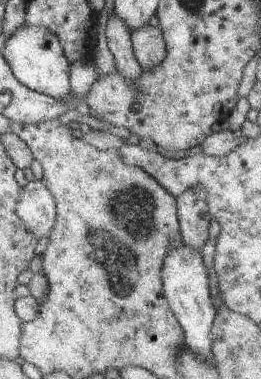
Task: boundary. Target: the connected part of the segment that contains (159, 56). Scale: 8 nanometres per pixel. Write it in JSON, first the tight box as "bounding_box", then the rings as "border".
{"bounding_box":[131,24,167,72],"border":[[[147,24],[131,35],[133,51],[138,64],[144,72],[156,70],[167,55],[165,37],[161,29]]]}

